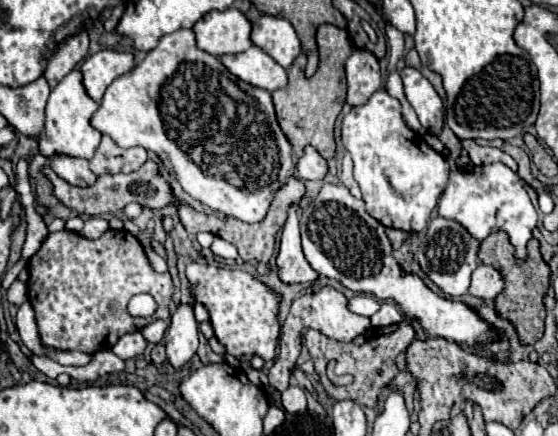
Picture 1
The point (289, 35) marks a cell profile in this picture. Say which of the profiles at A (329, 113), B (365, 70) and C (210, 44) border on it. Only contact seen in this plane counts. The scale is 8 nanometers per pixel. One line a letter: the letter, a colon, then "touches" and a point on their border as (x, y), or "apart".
A: touches (293, 61)
B: apart
C: touches (250, 33)

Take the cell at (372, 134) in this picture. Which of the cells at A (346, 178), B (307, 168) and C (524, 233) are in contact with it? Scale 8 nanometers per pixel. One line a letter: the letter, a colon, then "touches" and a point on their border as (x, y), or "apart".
A: touches (352, 174)
B: apart
C: touches (444, 189)

